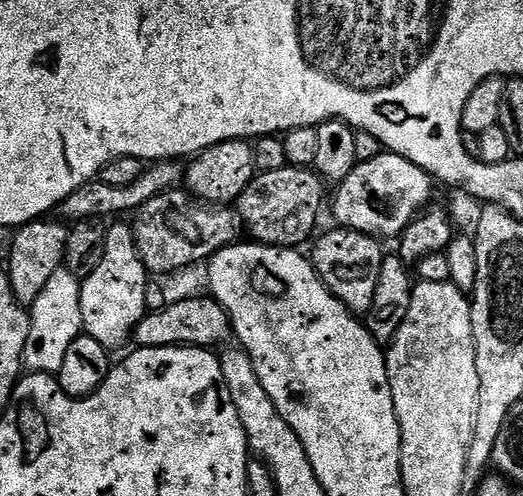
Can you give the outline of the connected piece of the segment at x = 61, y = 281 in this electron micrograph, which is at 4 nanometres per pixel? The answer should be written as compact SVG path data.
M61 267L51 274L51 282L39 294L39 298L31 305L29 317L29 333L27 334L27 346L25 347L25 368L29 372L48 372L56 374L59 366L63 366L63 357L71 342L82 335L81 307L81 281L69 273L69 269Z

